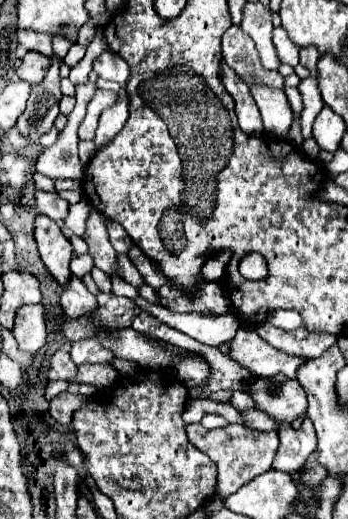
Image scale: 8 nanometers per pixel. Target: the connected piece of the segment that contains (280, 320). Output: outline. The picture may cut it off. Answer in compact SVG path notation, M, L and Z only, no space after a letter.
M285 309L271 311L269 317L267 317L267 321L271 325L283 329L283 331L295 331L295 329L299 329L303 325L303 319L299 317L299 313L297 311L289 311L289 309L287 311Z

